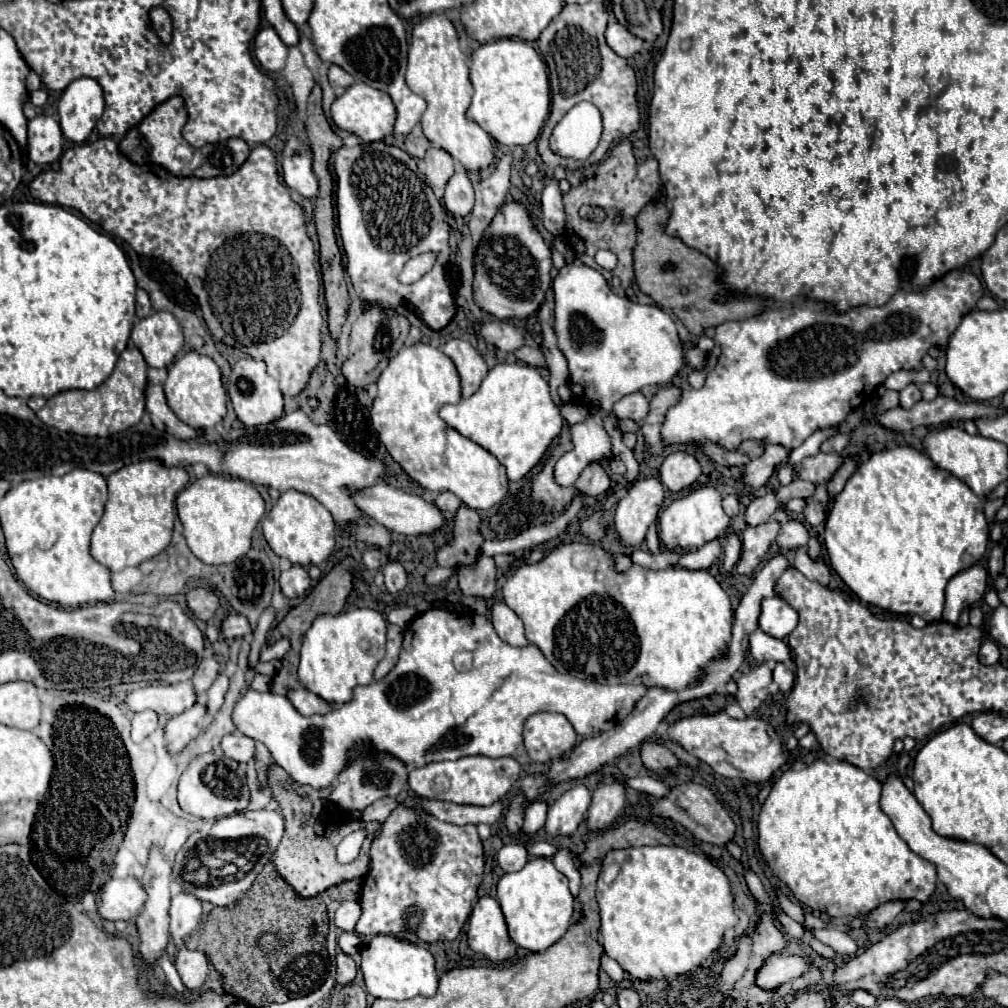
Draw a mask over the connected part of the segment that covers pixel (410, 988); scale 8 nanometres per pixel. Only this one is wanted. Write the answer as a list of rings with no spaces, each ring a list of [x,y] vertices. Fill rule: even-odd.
[[[375,935],[367,947],[361,951],[361,971],[365,977],[365,985],[367,985],[367,993],[371,993],[373,997],[383,997],[383,999],[395,999],[395,1001],[403,1001],[403,999],[411,999],[411,997],[433,997],[437,991],[437,969],[435,969],[435,959],[433,955],[421,947],[415,941],[409,939],[399,939],[395,935]]]

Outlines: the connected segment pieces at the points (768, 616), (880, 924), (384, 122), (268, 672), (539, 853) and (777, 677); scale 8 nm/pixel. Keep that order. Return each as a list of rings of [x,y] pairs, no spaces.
[[[781,597],[763,599],[759,629],[771,637],[785,639],[797,625],[797,613]]]
[[[893,901],[893,903],[883,903],[875,911],[869,913],[869,919],[875,919],[876,928],[881,929],[891,924],[891,919],[895,919],[903,909],[907,901]]]
[[[353,83],[351,87],[345,89],[345,93],[341,97],[337,97],[333,101],[331,117],[339,129],[345,129],[345,131],[361,137],[365,143],[373,143],[373,141],[381,141],[383,137],[393,133],[395,107],[393,107],[391,97],[387,97],[387,93],[371,89],[369,85],[363,85],[363,83]]]
[[[273,659],[273,661],[267,661],[267,663],[259,663],[257,669],[255,669],[255,673],[272,677],[277,673],[279,667],[281,667],[281,661],[279,659]]]
[[[535,841],[535,843],[529,845],[527,849],[529,849],[529,853],[535,855],[535,857],[553,857],[553,855],[559,851],[559,847],[551,845],[551,843],[547,843],[547,841]]]
[[[777,663],[775,669],[773,669],[773,681],[779,685],[779,689],[781,689],[783,693],[787,693],[787,691],[793,687],[793,683],[795,683],[795,673],[791,671],[789,665]]]

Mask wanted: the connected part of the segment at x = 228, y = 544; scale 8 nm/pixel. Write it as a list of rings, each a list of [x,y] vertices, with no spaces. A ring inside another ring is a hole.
[[[203,475],[177,495],[177,515],[195,557],[209,565],[233,563],[251,547],[251,533],[265,513],[265,503],[251,481]]]

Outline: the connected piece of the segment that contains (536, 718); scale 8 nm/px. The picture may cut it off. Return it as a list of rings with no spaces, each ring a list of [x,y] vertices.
[[[535,713],[525,721],[523,739],[529,757],[545,763],[571,751],[577,743],[577,733],[561,713]]]

